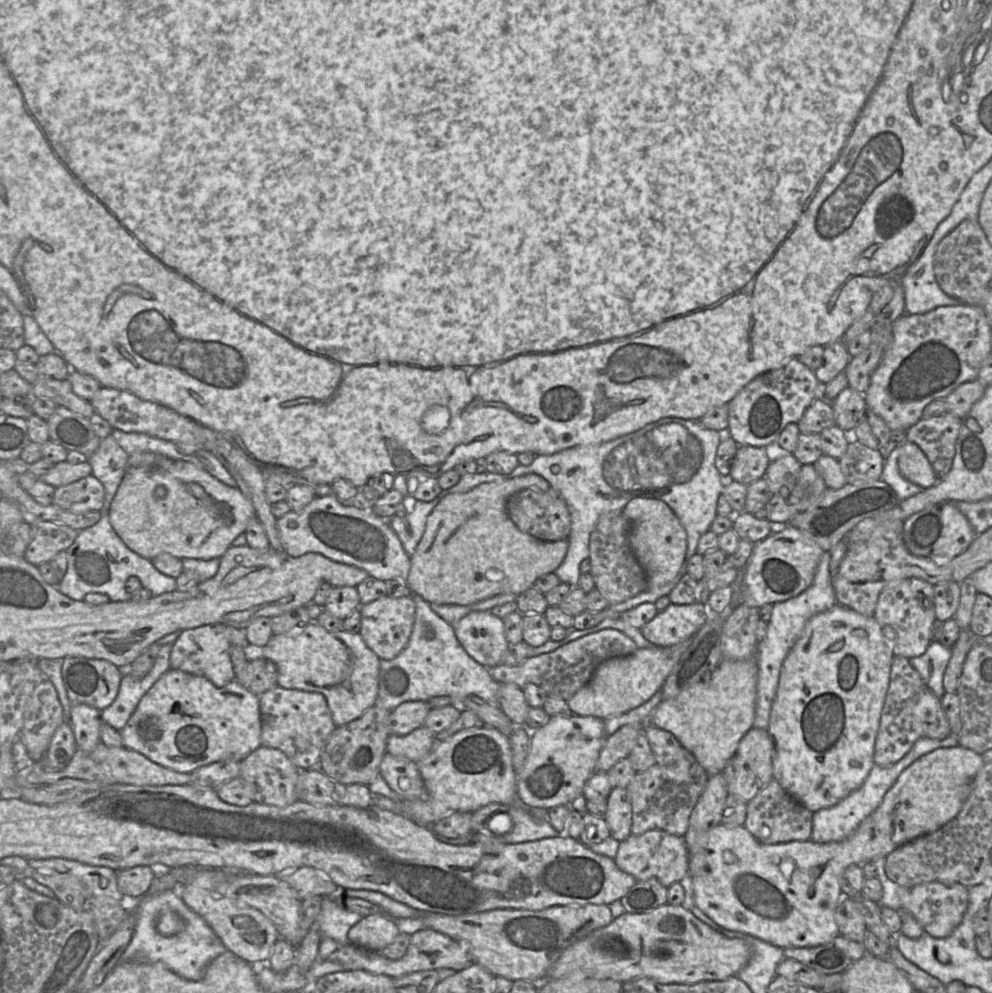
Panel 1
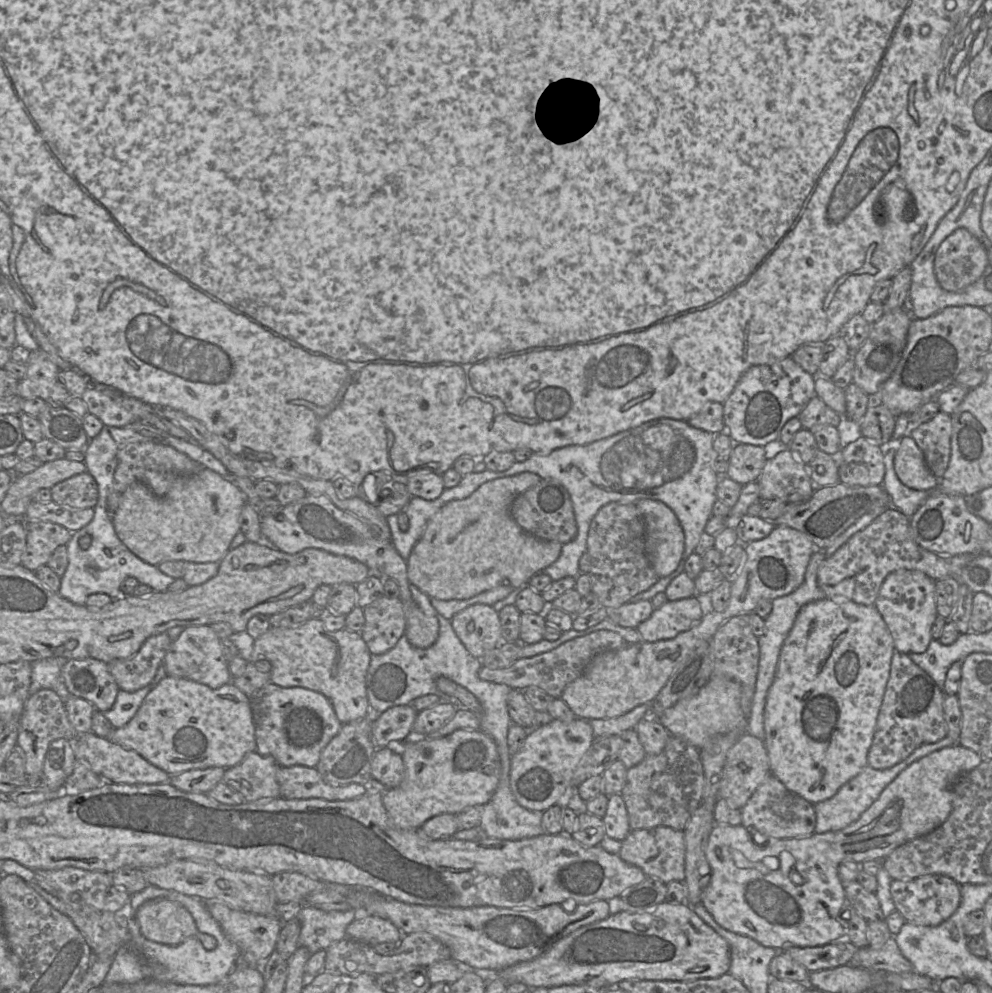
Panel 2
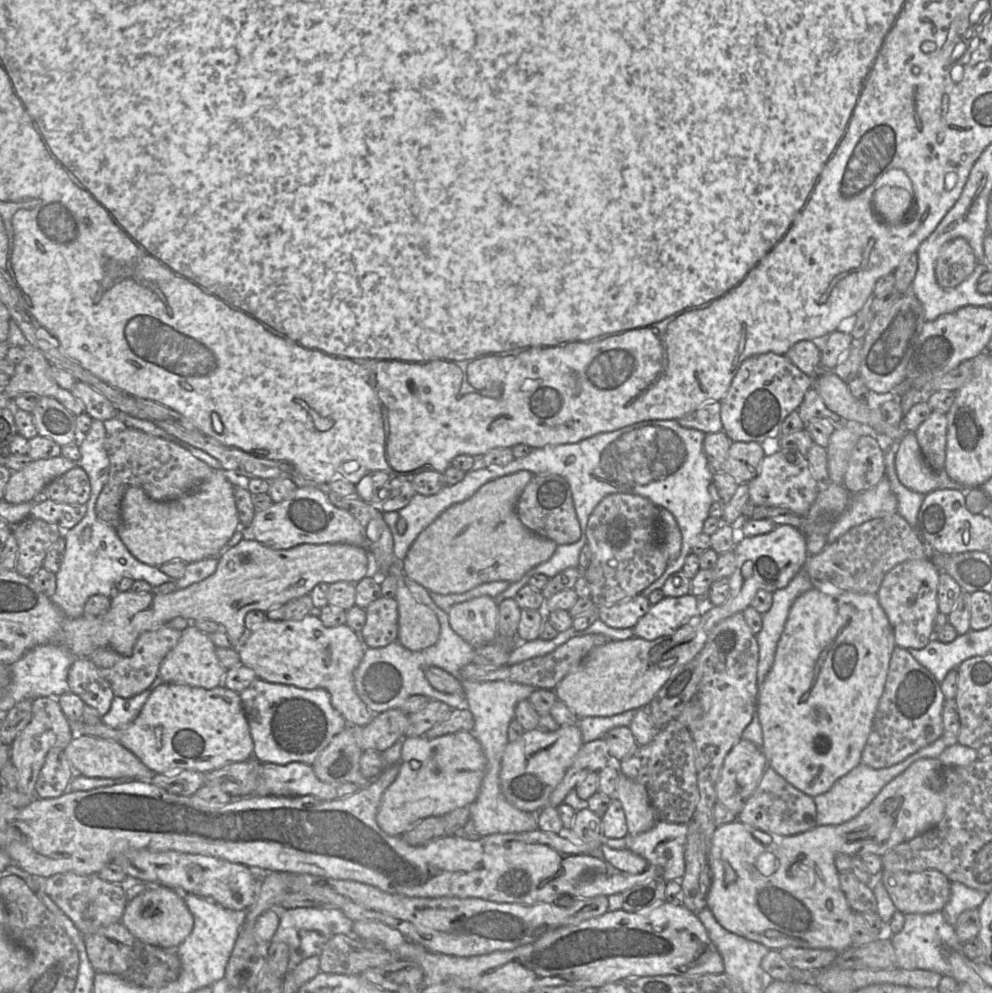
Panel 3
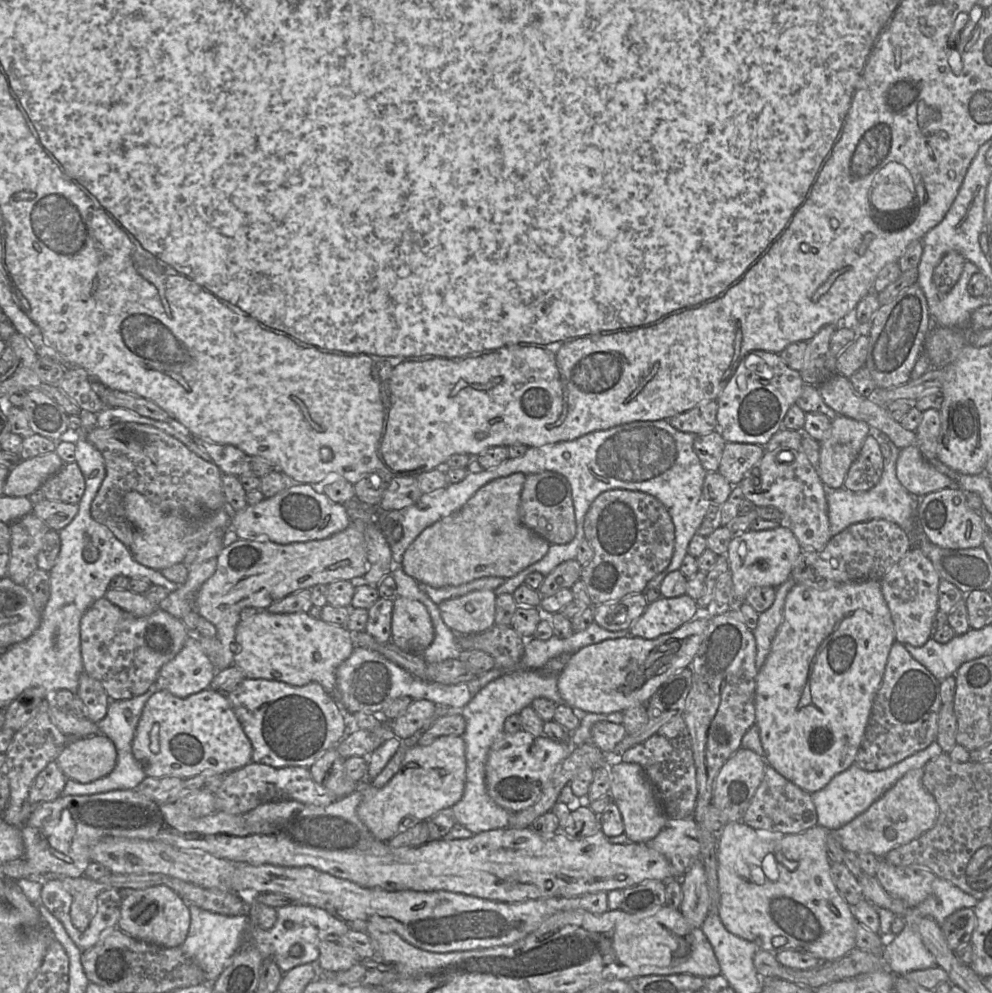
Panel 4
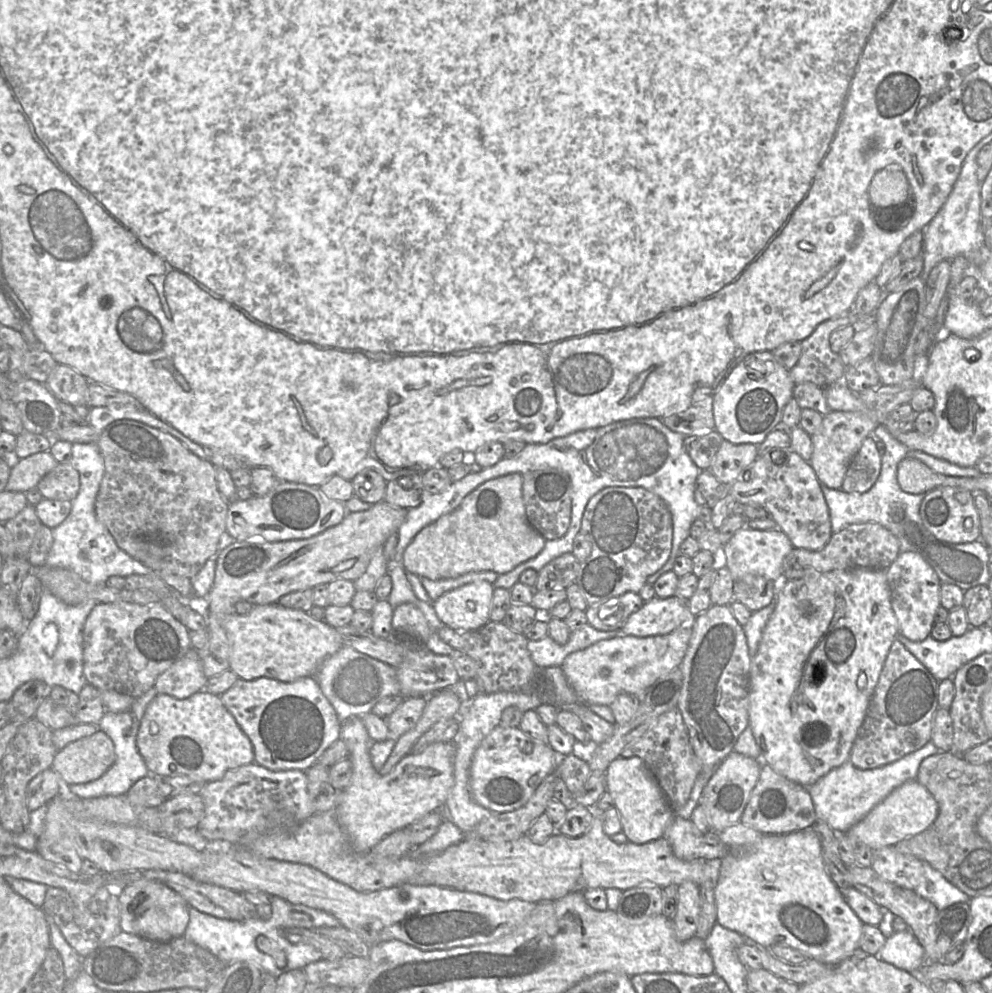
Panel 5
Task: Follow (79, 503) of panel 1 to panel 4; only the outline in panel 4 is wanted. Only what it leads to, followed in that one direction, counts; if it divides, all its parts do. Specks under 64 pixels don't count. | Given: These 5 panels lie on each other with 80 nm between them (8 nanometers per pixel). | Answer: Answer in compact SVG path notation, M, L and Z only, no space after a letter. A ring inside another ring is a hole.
M76 462L66 463L40 489L50 501L78 504L85 491L85 479Z

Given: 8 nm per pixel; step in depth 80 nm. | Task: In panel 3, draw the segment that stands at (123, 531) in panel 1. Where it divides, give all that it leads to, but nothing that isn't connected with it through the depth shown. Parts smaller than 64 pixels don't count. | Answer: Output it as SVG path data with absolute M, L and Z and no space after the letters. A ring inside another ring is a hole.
M215 470L193 491L166 501L153 500L142 488L131 486L125 491L121 501L121 517L116 532L129 552L140 562L150 566L159 567L169 561L193 563L218 556L240 527L234 485L235 479L231 475L224 470Z

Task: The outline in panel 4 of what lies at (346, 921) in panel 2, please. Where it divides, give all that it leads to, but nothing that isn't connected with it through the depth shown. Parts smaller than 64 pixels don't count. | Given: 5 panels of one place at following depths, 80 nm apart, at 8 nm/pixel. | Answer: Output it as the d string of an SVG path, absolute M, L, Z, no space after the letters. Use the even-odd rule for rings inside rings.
M288 905L277 908L277 920L269 930L255 926L250 932L250 941L261 953L263 959L272 958L280 970L286 973L296 966L316 964L319 958L319 943L329 935L343 936L350 927L327 911L308 905ZM293 945L301 945L302 955L292 957L290 949Z

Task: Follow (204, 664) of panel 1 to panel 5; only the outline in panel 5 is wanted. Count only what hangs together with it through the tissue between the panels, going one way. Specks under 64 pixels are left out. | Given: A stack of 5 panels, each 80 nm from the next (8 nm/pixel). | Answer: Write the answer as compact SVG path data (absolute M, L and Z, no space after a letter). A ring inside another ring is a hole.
M191 648L157 677L154 686L158 693L185 699L204 689L207 679L198 650Z

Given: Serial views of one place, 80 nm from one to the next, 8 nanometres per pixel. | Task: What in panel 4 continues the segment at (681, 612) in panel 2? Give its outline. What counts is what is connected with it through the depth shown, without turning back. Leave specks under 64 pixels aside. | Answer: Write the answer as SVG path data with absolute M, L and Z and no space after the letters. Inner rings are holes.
M686 594L674 598L661 597L648 603L644 613L632 623L628 631L631 636L652 640L695 620L693 616L696 609L695 600Z

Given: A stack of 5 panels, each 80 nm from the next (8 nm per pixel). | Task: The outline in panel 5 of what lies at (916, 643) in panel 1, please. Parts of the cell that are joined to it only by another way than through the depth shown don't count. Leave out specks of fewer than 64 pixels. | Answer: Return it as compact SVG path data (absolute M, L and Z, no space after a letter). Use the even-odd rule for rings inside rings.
M902 552L886 570L892 610L897 618L899 634L913 642L930 636L934 617L940 607L941 581L932 567L915 552Z

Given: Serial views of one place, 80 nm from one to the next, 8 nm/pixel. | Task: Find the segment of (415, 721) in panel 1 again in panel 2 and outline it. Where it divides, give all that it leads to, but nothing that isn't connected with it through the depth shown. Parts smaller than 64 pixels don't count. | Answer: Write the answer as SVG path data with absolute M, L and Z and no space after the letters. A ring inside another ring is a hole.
M404 705L395 706L380 715L374 715L372 738L376 748L386 748L392 741L403 742L411 738L417 713L412 705Z

